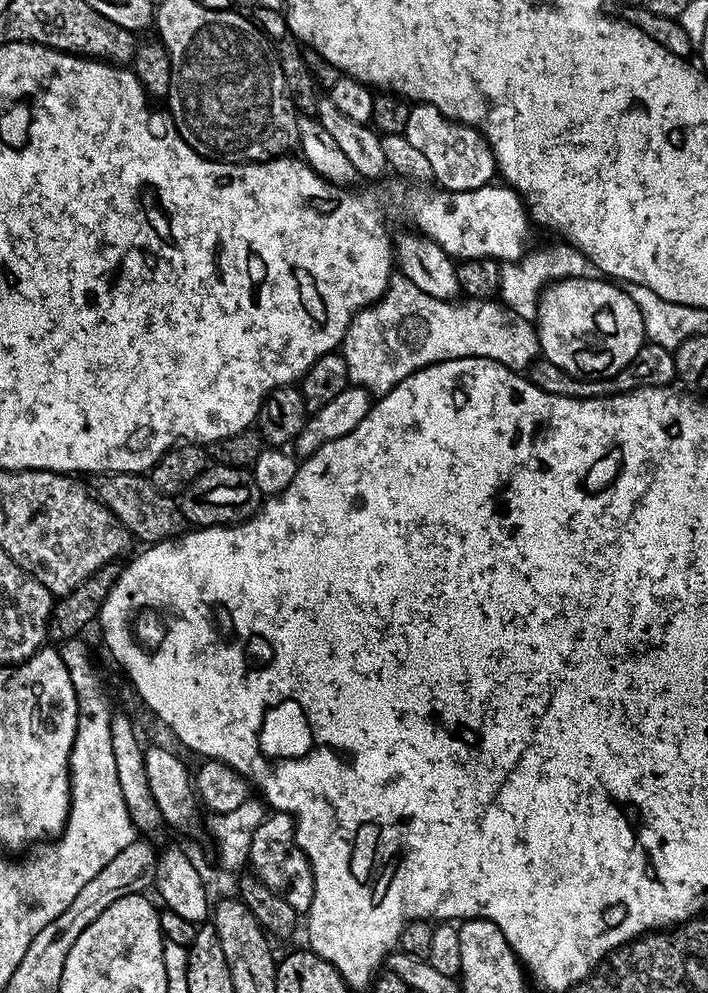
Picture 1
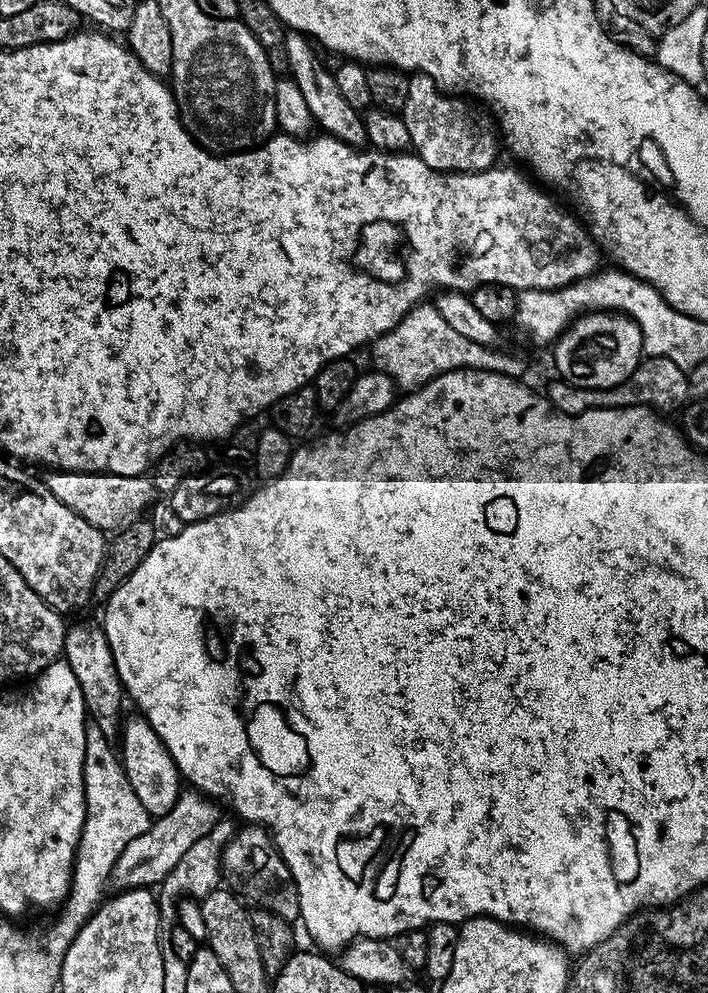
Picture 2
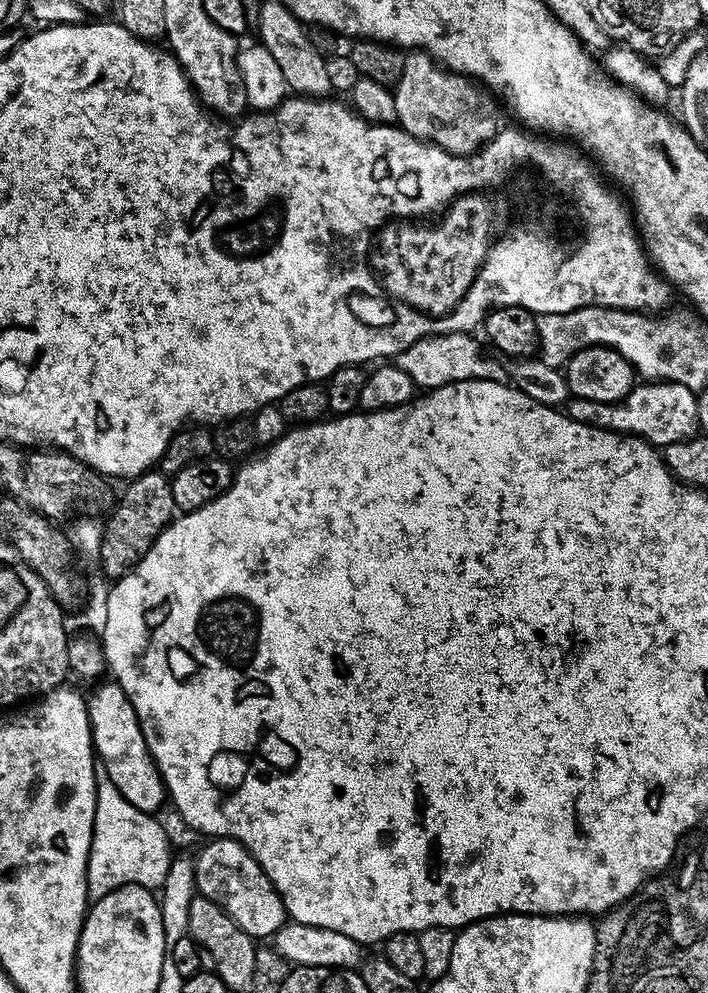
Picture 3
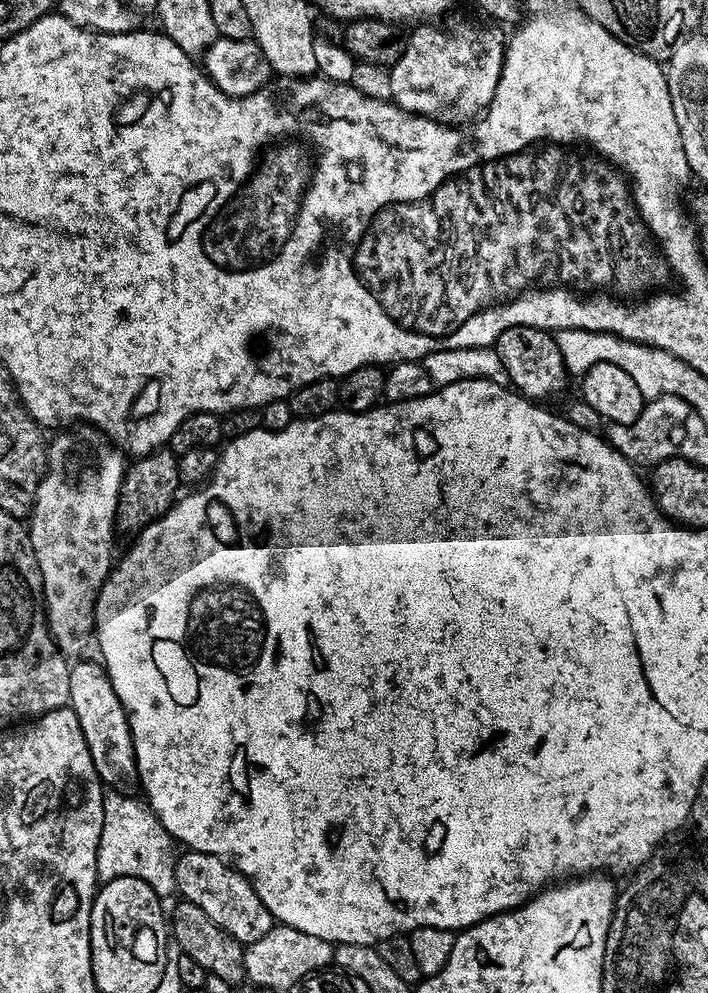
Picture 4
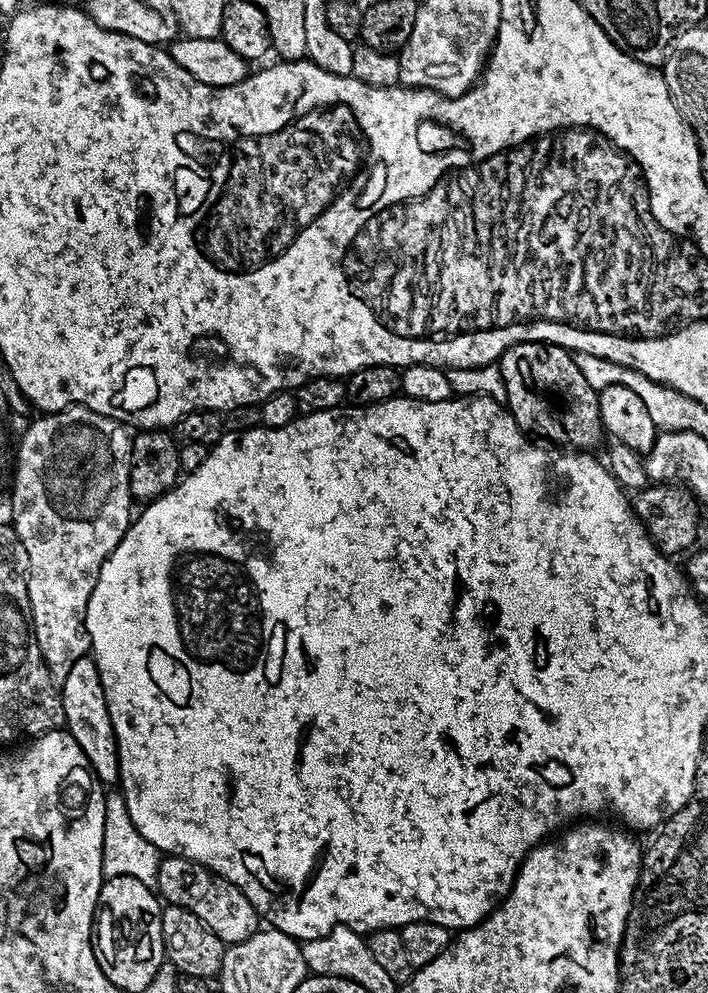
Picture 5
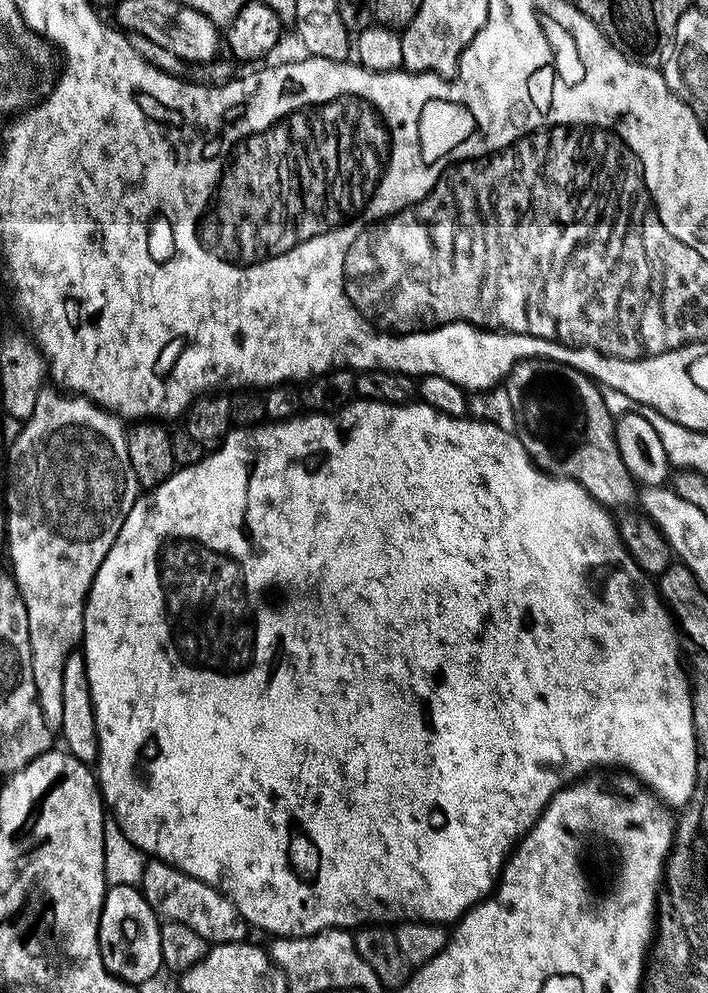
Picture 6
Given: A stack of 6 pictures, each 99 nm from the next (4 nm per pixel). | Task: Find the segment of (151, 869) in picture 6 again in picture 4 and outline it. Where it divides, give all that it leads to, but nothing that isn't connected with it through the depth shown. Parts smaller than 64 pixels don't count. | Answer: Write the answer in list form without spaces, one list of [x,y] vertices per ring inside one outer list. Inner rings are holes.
[[[181,851],[176,857],[176,892],[194,902],[210,922],[245,946],[258,942],[258,938],[266,938],[274,926],[270,910],[262,906],[262,898],[258,898],[251,882],[228,861],[214,854]]]

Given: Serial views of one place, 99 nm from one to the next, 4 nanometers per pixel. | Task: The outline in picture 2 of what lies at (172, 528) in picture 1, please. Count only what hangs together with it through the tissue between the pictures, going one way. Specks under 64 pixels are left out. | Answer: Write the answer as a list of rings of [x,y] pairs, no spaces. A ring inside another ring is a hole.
[[[52,470],[46,476],[50,494],[62,502],[62,506],[70,506],[74,514],[82,514],[90,526],[105,534],[115,534],[121,528],[129,528],[136,520],[145,515],[144,512],[158,499],[156,487],[147,475],[123,476],[113,472],[69,472]]]

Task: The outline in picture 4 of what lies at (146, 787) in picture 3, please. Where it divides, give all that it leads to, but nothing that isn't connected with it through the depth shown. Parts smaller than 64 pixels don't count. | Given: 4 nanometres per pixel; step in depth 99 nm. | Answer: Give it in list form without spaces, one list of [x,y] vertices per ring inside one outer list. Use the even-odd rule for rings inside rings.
[[[77,659],[71,665],[68,704],[74,710],[74,714],[78,714],[78,726],[82,726],[82,738],[86,738],[86,746],[90,750],[90,758],[94,762],[94,770],[100,777],[101,784],[111,791],[132,796],[134,792],[132,787],[134,789],[137,787],[140,772],[136,769],[134,742],[126,710],[122,702],[118,702],[118,694],[114,694],[114,686],[103,663],[95,659],[94,661],[84,659]]]

